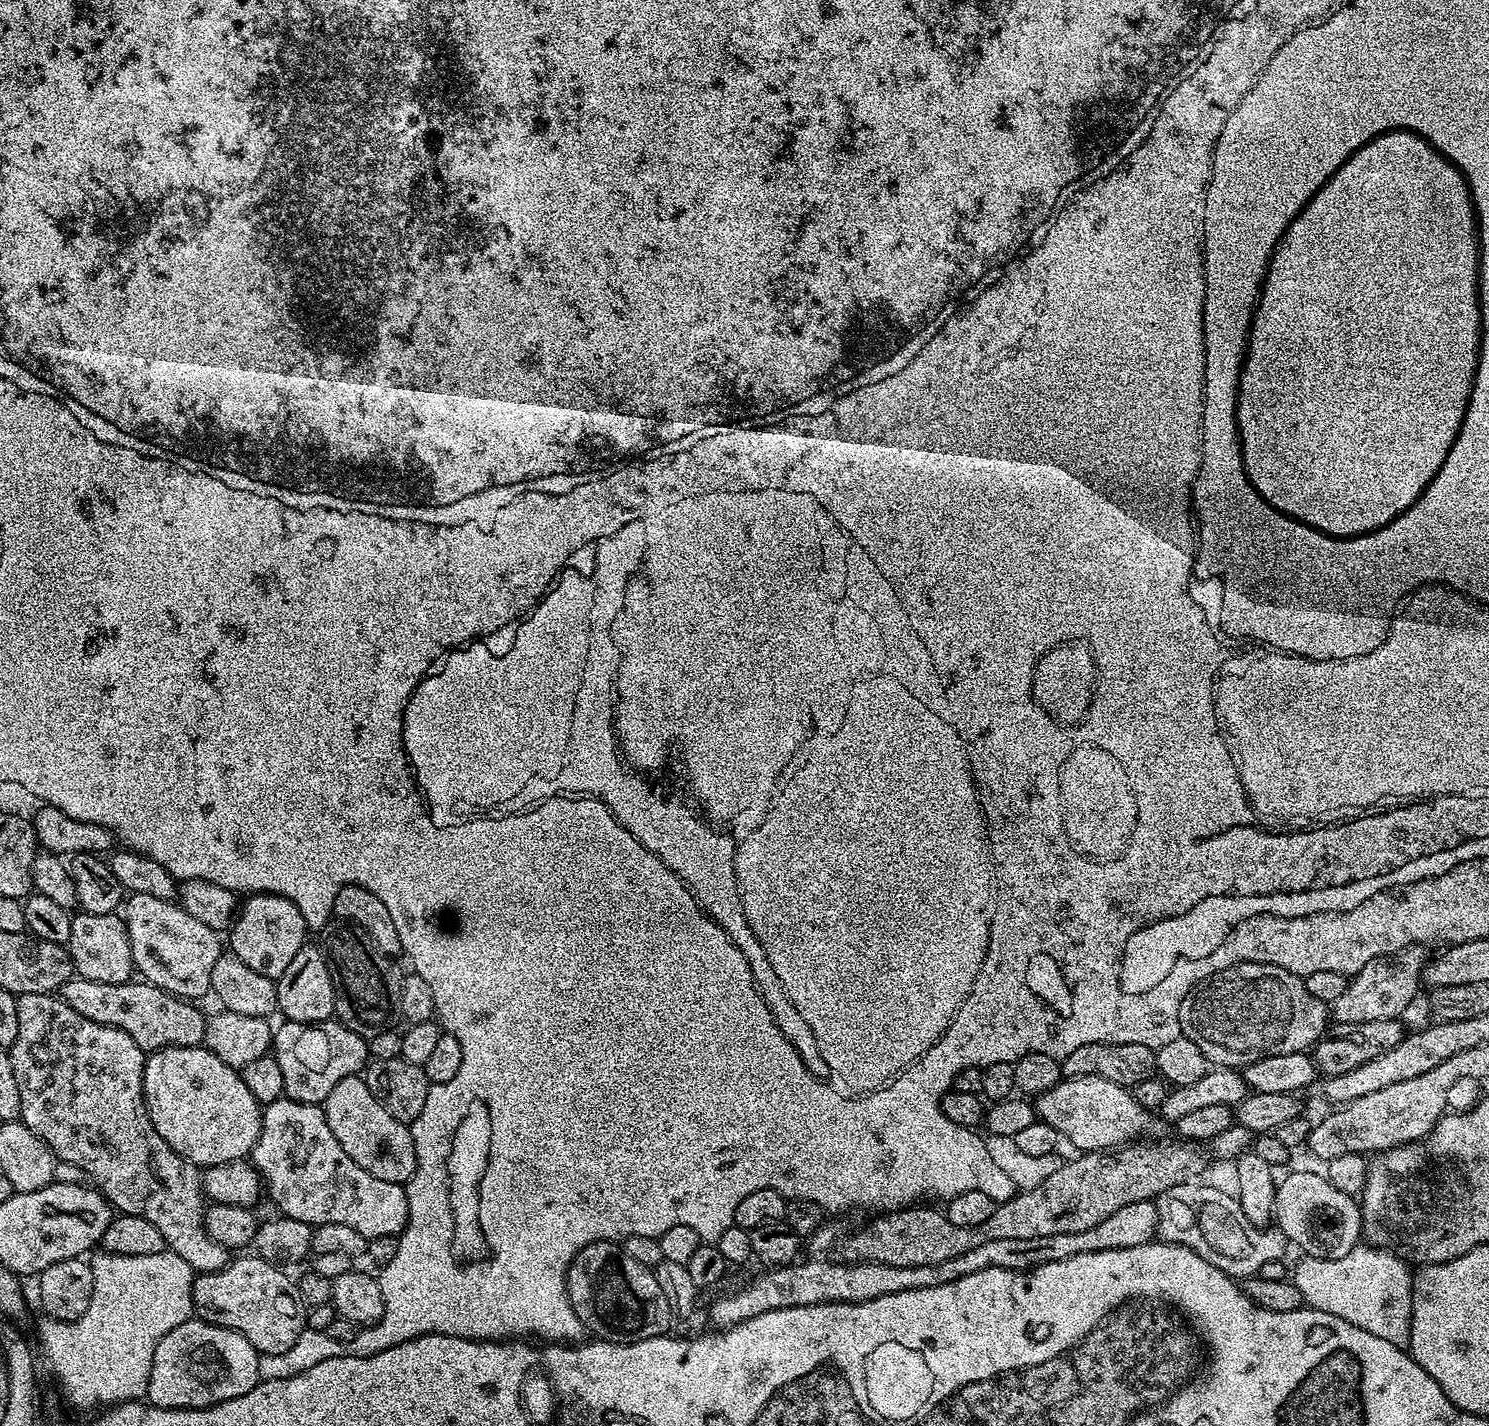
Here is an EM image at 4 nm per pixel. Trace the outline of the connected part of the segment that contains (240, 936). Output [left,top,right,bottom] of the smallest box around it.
[226,892,309,981]

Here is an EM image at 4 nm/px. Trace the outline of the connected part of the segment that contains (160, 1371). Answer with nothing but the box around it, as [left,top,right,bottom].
[147,1318,261,1408]

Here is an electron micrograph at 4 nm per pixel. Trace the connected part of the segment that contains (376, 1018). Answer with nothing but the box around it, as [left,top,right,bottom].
[318,922,402,1038]

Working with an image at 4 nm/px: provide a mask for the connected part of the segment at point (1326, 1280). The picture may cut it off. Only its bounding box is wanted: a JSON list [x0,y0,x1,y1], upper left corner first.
[1294,1242,1410,1349]

